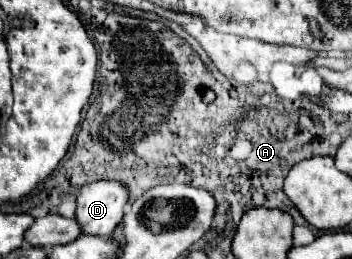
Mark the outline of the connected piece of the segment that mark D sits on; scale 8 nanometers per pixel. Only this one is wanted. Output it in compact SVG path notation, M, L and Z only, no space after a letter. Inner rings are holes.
M95 181L83 185L77 197L75 219L83 235L109 237L123 217L123 207L129 195L123 183Z

